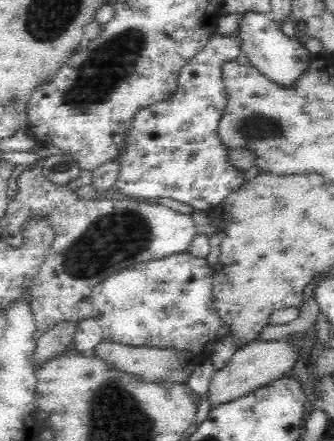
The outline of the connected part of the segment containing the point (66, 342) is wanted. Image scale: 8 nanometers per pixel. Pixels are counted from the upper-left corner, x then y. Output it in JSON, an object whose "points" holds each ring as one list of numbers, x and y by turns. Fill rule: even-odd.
{"points":[[61,321,56,327,45,332,38,341,33,355,35,367,41,365,48,358,60,354,63,348,71,345,75,333,78,331,79,322]]}

